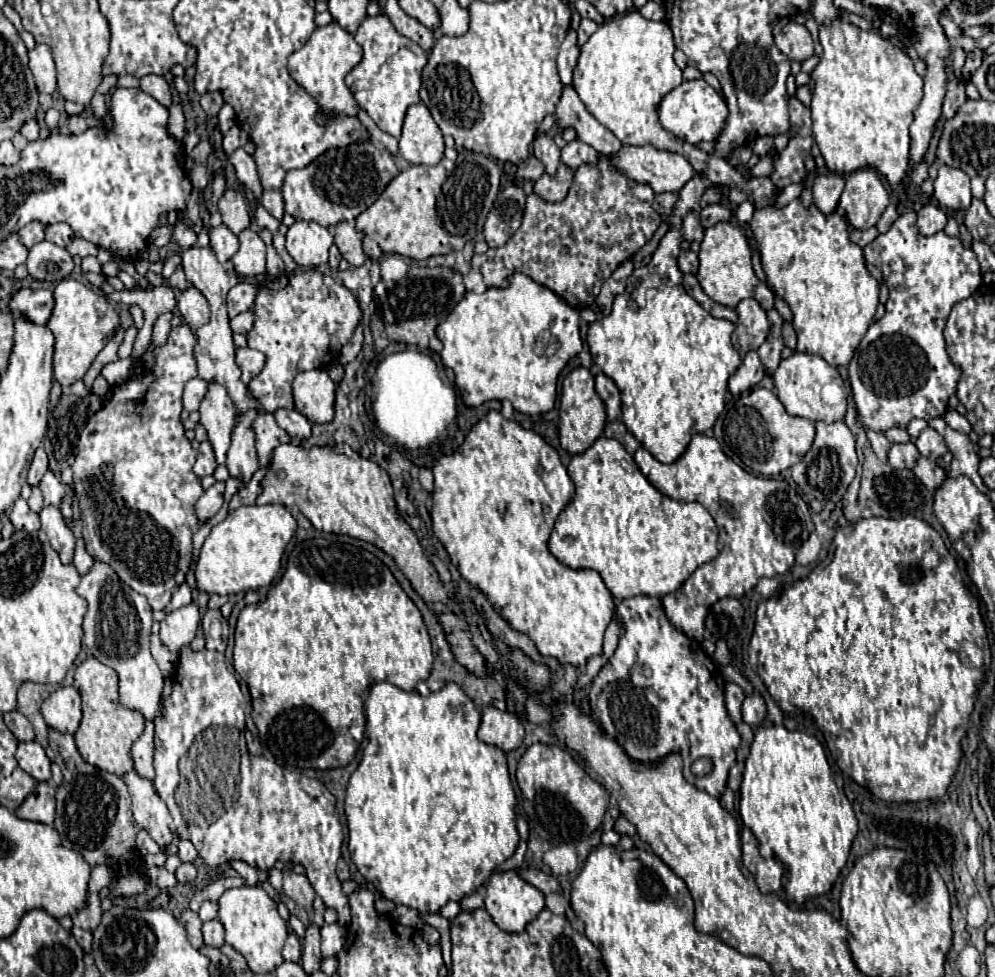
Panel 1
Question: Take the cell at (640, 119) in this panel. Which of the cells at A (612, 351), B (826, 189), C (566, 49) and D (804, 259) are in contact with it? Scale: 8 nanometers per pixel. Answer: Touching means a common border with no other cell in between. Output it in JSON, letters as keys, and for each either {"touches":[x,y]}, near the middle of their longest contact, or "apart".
{"A":{"touches":[705,177]},"B":"apart","C":{"touches":[574,67]},"D":{"touches":[765,206]}}

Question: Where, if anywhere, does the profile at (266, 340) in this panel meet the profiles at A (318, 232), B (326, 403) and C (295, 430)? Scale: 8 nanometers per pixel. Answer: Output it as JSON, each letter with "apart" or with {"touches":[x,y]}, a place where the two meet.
{"A":{"touches":[312,268]},"B":{"touches":[295,376]},"C":{"touches":[284,408]}}

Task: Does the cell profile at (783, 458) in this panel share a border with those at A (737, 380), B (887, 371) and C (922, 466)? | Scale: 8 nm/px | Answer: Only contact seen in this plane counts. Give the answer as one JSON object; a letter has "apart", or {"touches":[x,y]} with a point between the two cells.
{"A":{"touches":[747,390]},"B":"apart","C":"apart"}

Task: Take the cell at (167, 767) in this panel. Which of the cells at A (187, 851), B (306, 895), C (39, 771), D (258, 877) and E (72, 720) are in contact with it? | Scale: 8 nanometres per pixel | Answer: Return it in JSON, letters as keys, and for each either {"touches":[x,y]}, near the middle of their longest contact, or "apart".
{"A":{"touches":[191,843]},"B":{"touches":[310,883]},"C":"apart","D":{"touches":[247,863]},"E":"apart"}

